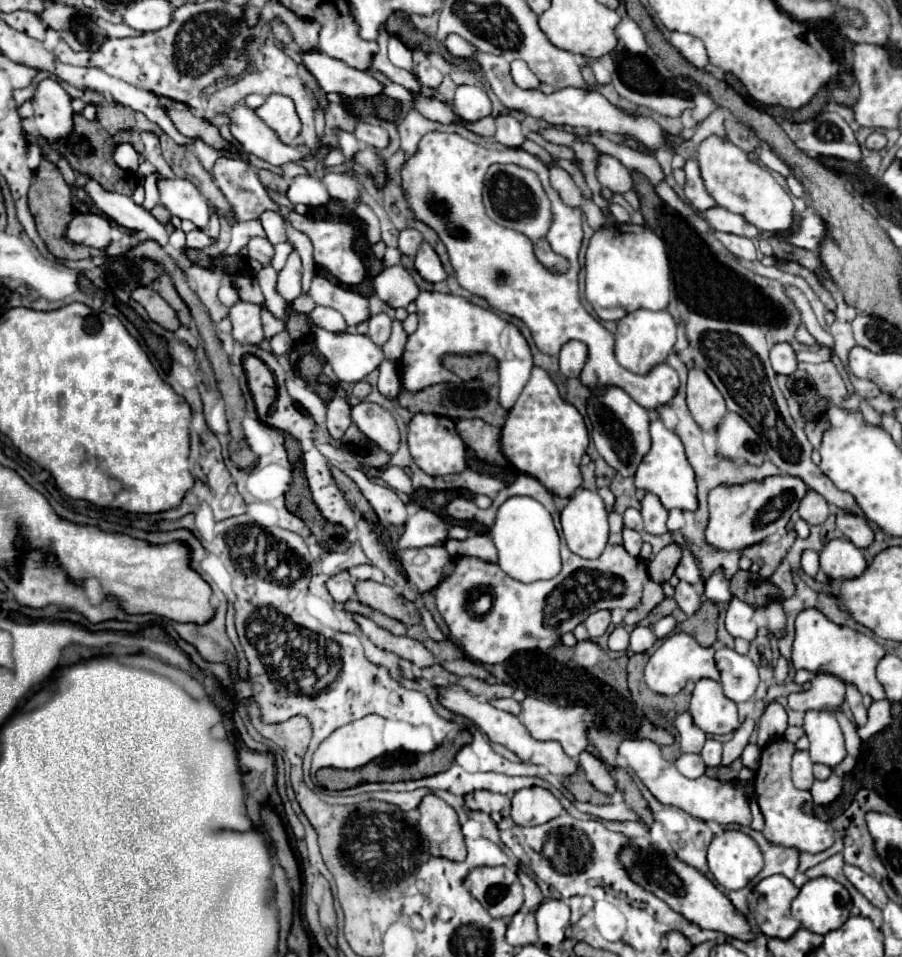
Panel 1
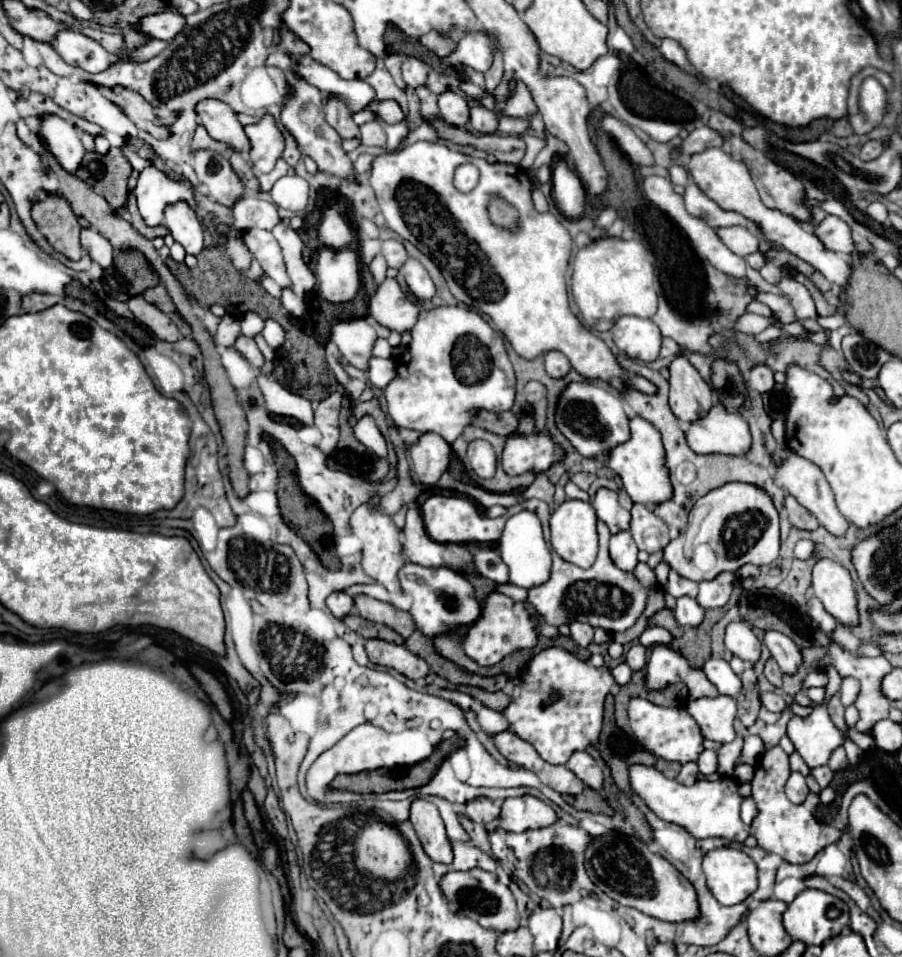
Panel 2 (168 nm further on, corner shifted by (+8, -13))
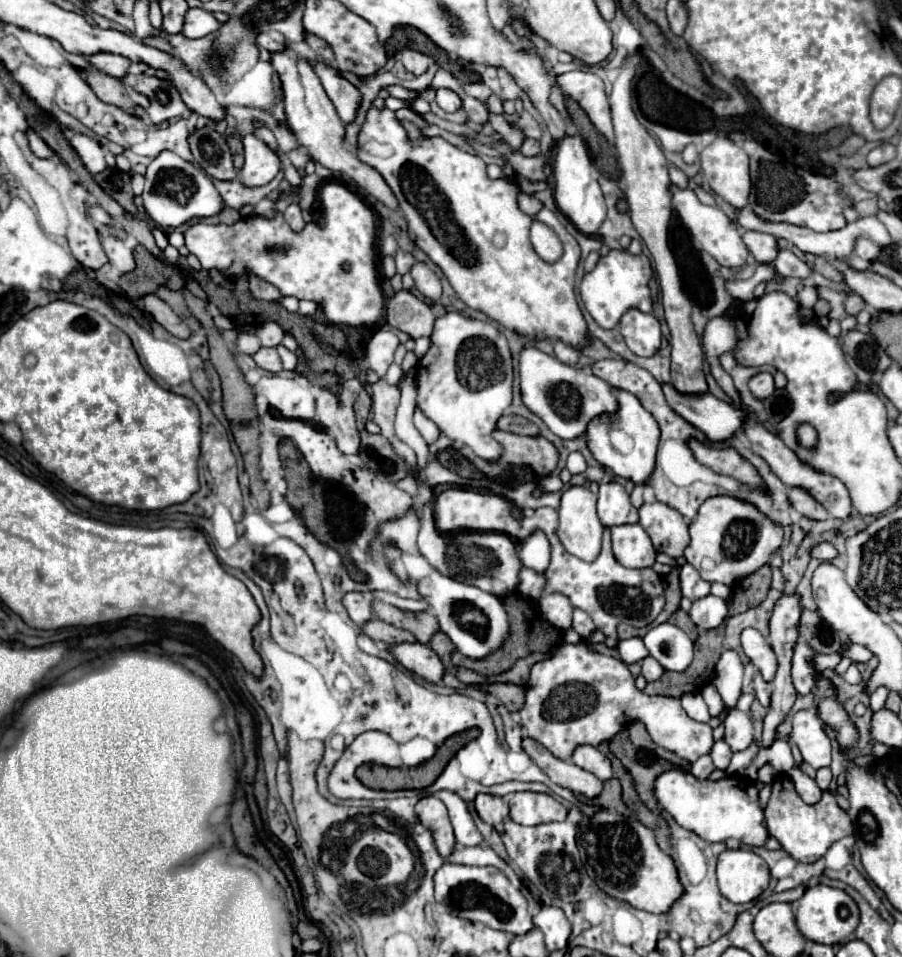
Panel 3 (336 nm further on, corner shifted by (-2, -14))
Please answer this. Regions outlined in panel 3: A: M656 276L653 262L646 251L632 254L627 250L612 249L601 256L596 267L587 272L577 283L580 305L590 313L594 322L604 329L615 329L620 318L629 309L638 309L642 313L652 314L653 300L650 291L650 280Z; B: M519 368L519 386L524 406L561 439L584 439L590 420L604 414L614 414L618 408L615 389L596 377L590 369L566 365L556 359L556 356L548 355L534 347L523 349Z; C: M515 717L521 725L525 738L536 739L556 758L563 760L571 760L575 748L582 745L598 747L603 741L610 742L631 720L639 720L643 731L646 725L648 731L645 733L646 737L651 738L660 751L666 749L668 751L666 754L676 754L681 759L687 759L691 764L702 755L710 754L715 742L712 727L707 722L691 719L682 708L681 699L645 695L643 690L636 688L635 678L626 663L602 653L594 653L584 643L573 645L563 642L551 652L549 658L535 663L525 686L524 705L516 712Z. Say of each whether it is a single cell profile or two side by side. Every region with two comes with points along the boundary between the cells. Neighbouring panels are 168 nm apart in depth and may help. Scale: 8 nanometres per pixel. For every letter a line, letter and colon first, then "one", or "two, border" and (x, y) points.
A: one
B: one
C: one

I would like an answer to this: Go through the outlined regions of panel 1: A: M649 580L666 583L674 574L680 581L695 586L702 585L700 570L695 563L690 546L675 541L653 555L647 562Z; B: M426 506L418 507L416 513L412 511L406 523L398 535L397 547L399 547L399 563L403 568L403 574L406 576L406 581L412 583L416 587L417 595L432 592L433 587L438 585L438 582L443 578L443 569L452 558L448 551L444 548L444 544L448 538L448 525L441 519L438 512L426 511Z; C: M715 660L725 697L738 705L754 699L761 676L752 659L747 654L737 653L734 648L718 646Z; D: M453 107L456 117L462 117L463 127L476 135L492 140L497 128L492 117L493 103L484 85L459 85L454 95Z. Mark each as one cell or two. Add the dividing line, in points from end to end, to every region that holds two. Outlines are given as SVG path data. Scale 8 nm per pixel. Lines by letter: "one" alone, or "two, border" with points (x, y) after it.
A: two, border (682, 544), (680, 546), (681, 557), (675, 566), (675, 573)
B: two, border (443, 546), (408, 547), (399, 551)
C: one
D: two, border (490, 116), (484, 116), (474, 122), (463, 123)

